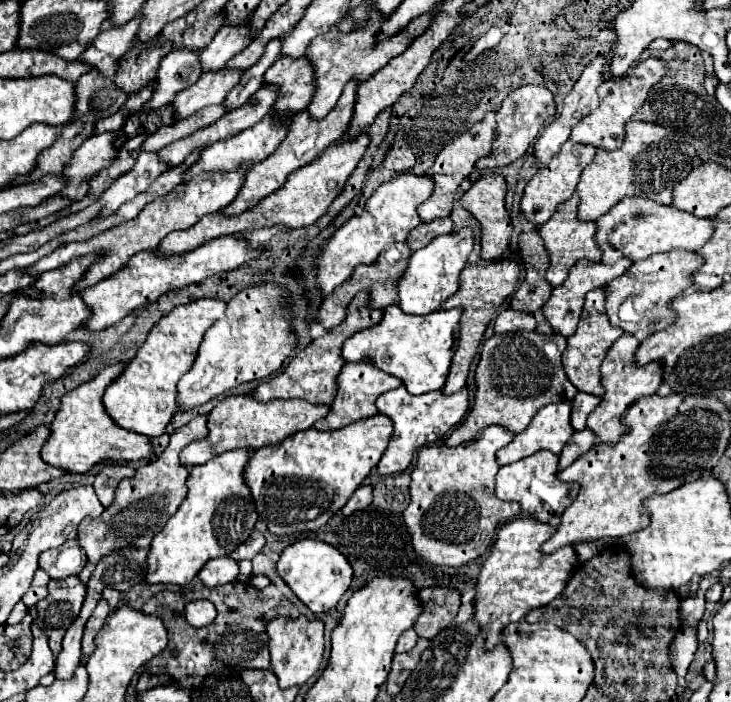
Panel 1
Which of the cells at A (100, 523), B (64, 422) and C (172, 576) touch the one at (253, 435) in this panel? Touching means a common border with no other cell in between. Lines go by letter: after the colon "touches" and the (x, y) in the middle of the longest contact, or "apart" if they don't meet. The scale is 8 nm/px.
A: touches (193, 441)
B: apart
C: touches (220, 454)

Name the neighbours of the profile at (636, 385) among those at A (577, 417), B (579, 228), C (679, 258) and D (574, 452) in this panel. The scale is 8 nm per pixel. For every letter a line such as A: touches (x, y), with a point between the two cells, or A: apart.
A: touches (592, 411)
B: apart
C: touches (633, 334)
D: touches (593, 433)

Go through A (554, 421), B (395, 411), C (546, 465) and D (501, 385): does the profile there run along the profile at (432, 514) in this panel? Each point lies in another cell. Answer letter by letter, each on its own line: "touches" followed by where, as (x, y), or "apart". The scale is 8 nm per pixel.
A: touches (500, 448)
B: touches (429, 445)
C: touches (504, 499)
D: touches (479, 433)

